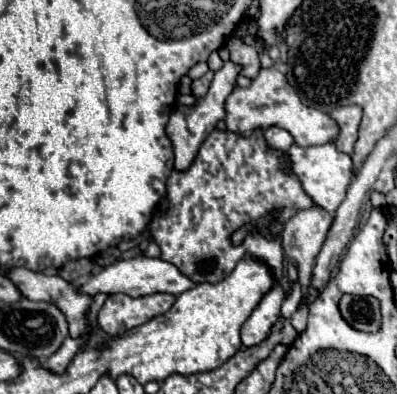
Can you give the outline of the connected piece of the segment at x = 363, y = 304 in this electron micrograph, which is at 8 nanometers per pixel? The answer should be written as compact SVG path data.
M343 296L339 302L339 308L343 312L343 318L361 332L375 332L381 324L381 312L379 302L371 296Z

